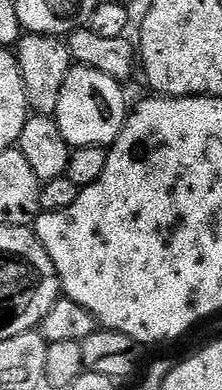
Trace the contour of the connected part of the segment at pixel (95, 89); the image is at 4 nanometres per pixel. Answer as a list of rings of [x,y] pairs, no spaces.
[[[77,65],[67,75],[67,83],[63,83],[63,95],[59,95],[59,107],[55,119],[59,123],[59,131],[63,131],[63,139],[71,147],[91,147],[99,145],[108,147],[112,145],[121,133],[127,116],[127,105],[125,109],[125,93],[122,82],[116,81],[111,75],[103,75],[103,71],[95,71],[86,65]]]

